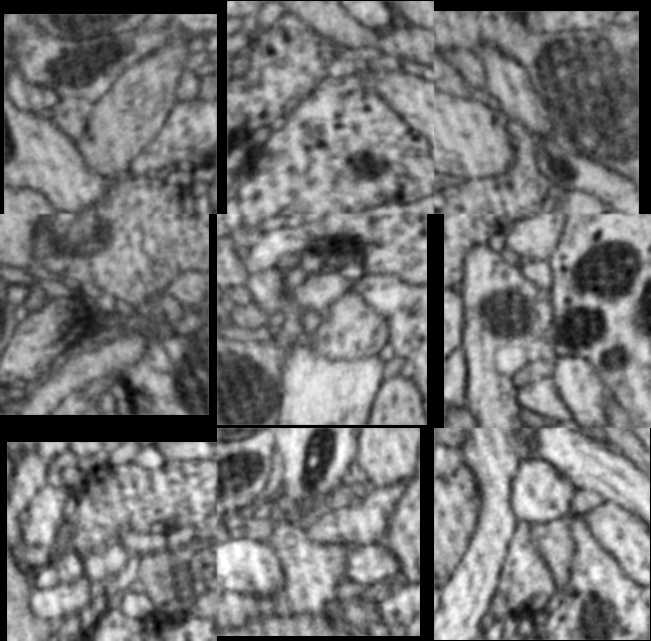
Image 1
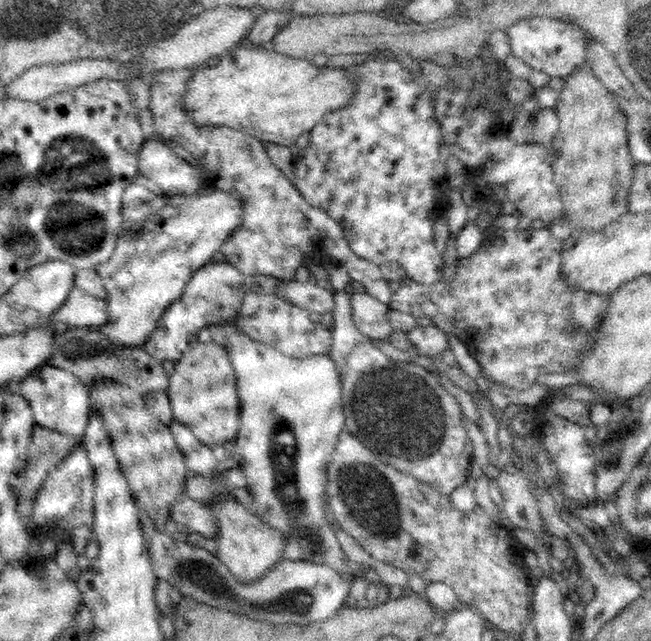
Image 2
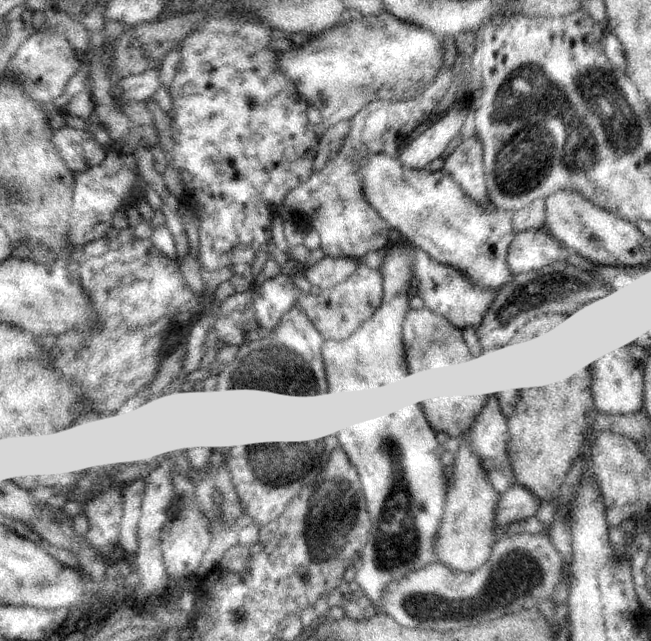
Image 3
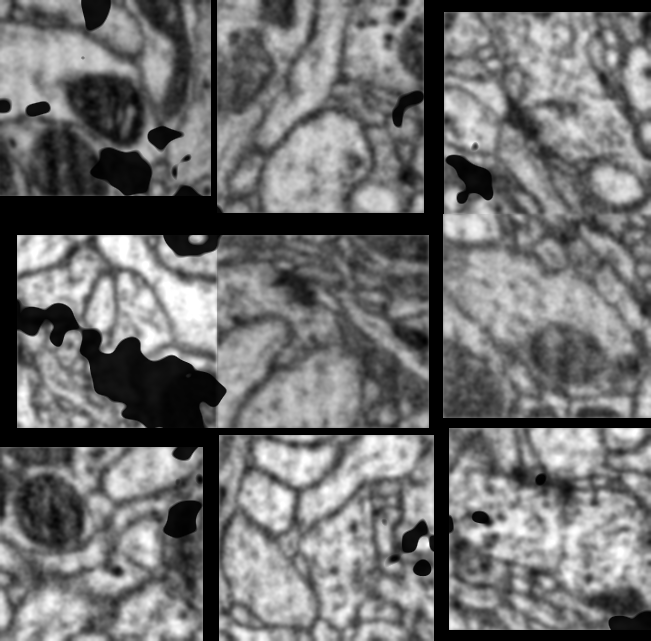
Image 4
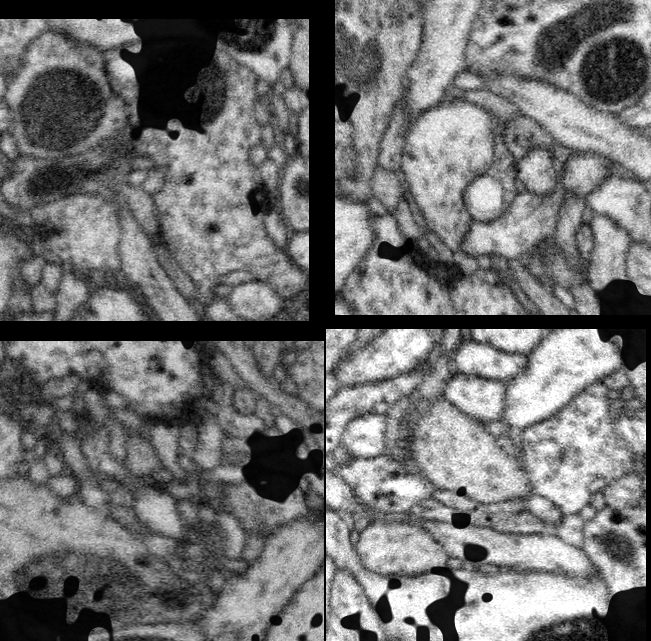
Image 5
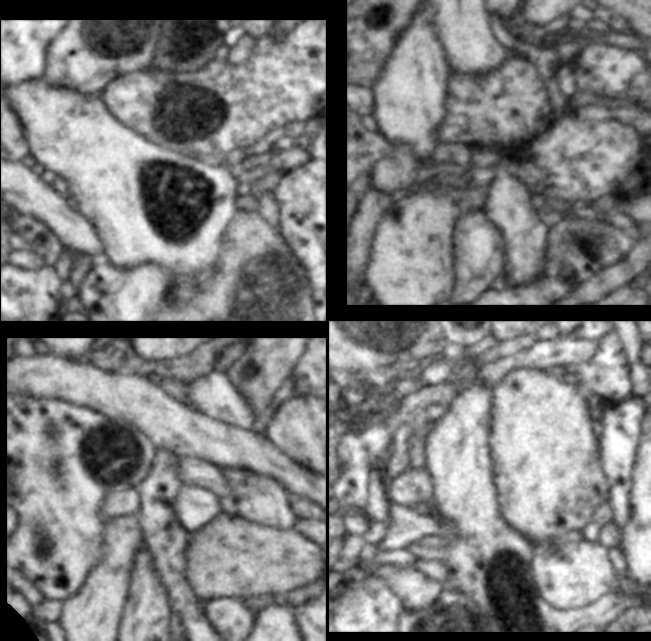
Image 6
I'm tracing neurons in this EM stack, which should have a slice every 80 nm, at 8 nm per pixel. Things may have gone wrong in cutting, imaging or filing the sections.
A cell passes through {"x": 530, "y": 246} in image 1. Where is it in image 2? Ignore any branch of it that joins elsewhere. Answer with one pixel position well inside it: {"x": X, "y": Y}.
{"x": 157, "y": 163}

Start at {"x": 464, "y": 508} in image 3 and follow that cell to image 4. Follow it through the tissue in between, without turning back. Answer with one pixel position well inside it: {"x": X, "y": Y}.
{"x": 113, "y": 27}

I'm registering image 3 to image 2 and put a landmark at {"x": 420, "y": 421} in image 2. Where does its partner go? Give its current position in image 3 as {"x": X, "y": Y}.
{"x": 270, "y": 450}

